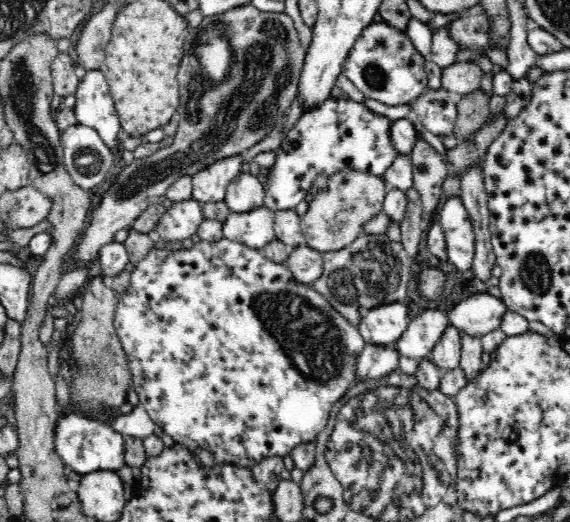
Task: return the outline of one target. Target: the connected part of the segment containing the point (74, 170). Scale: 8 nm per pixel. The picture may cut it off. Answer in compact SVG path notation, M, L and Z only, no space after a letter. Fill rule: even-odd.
M76 124L61 131L63 165L72 180L87 191L98 186L112 167L119 165L116 155L100 135L89 126Z

